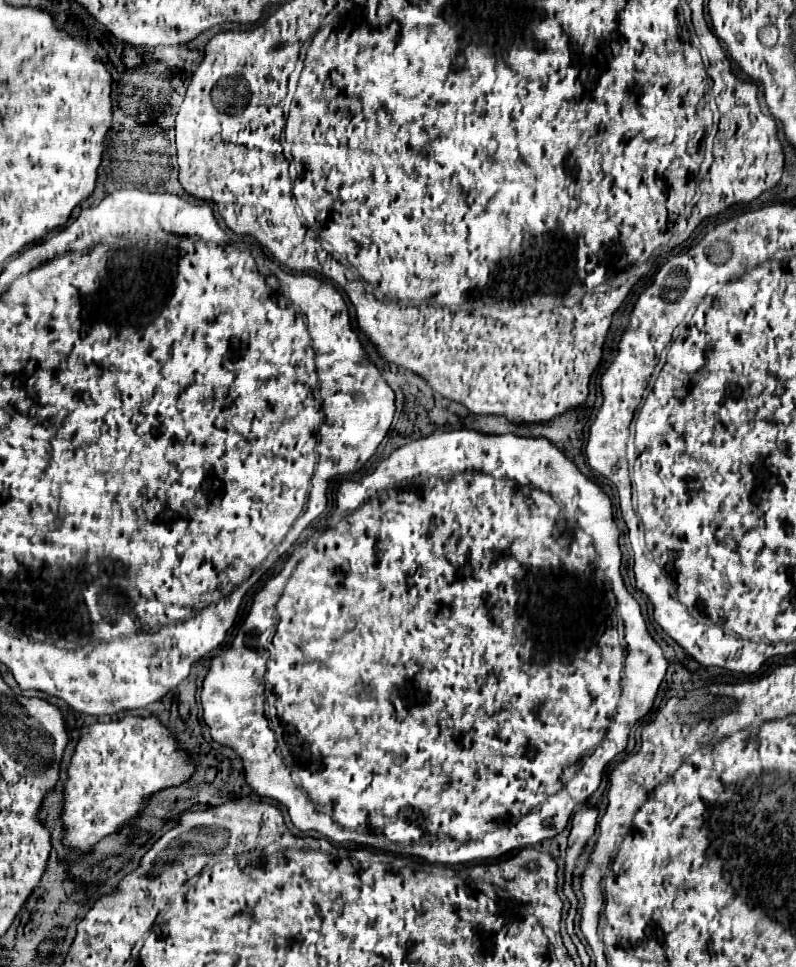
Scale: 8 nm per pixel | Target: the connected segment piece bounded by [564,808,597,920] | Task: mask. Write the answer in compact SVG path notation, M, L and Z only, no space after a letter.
M579 808L573 814L571 820L571 834L569 834L569 846L567 846L567 858L565 858L565 873L564 873L564 893L570 902L570 908L566 920L574 920L578 901L572 894L572 876L575 870L575 860L581 856L585 844L589 842L589 838L595 832L595 824L597 824L597 810L595 808Z

